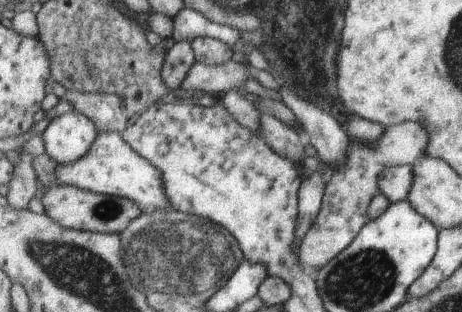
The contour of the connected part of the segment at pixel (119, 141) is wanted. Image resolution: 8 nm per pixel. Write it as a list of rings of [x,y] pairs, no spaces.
[[[99,131],[94,146],[81,160],[73,164],[57,163],[54,174],[53,184],[57,186],[75,186],[95,193],[127,198],[137,203],[146,214],[157,210],[168,211],[171,207],[161,170],[133,150],[119,132]]]

